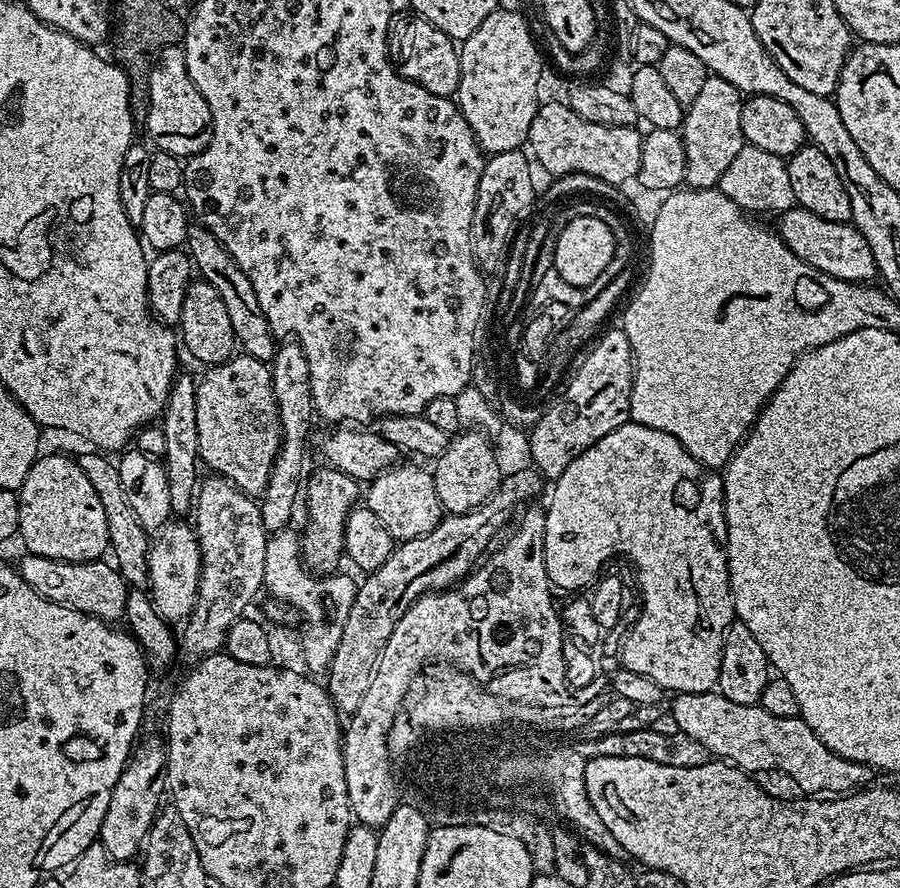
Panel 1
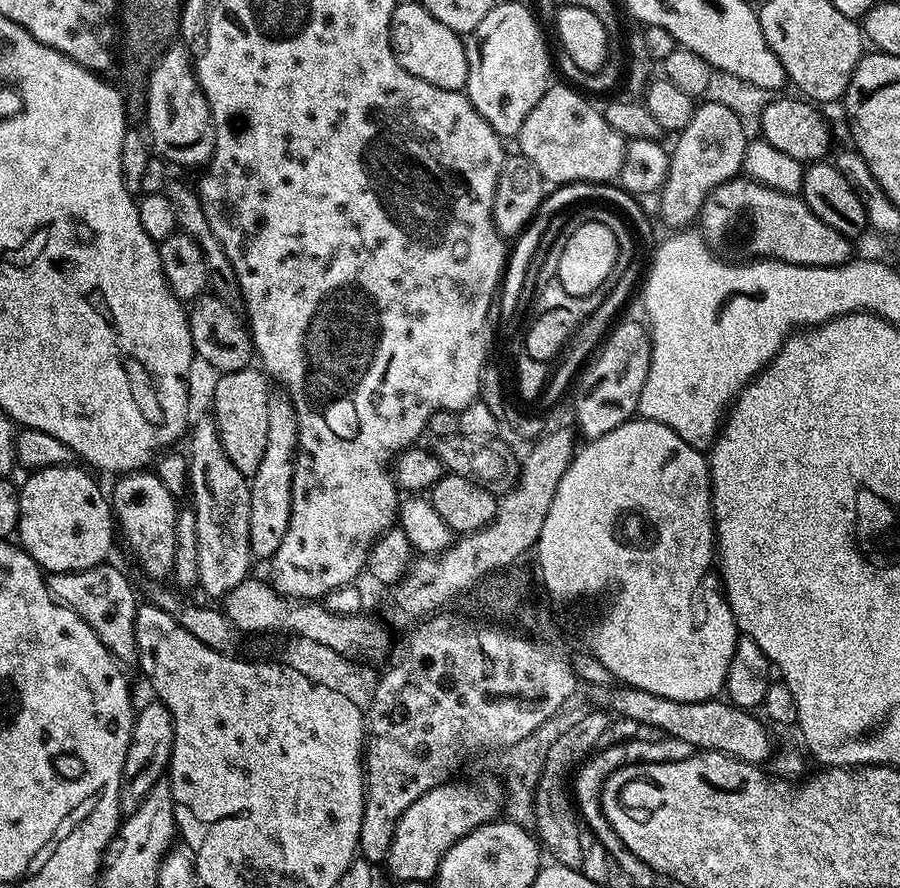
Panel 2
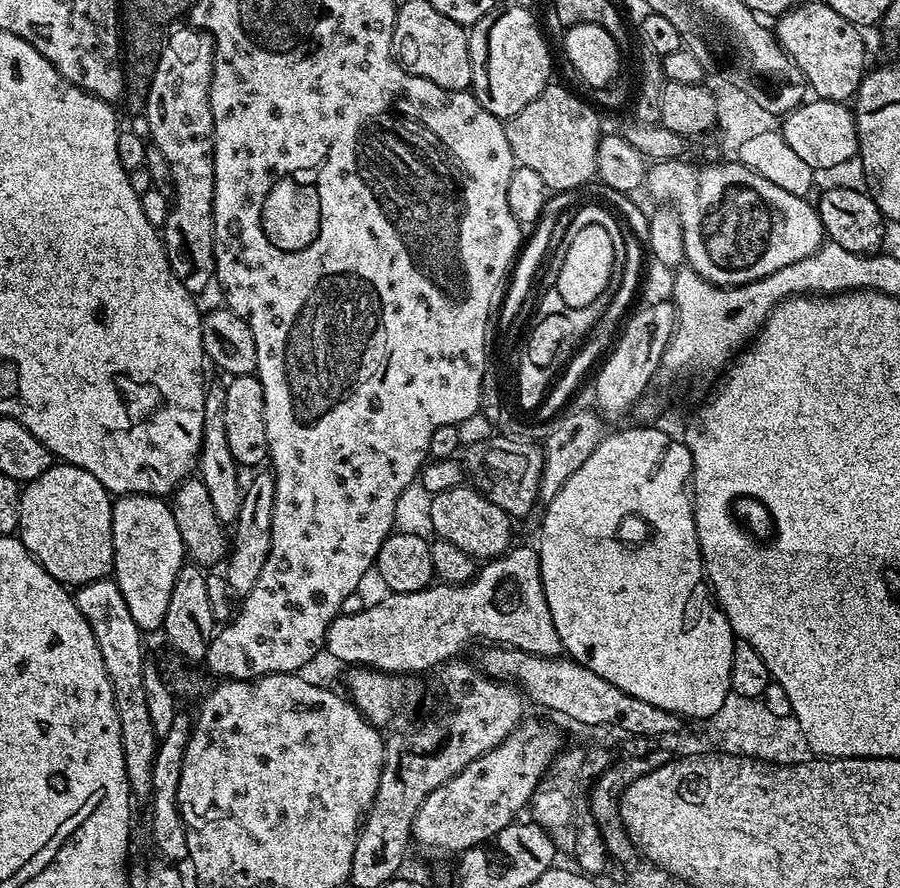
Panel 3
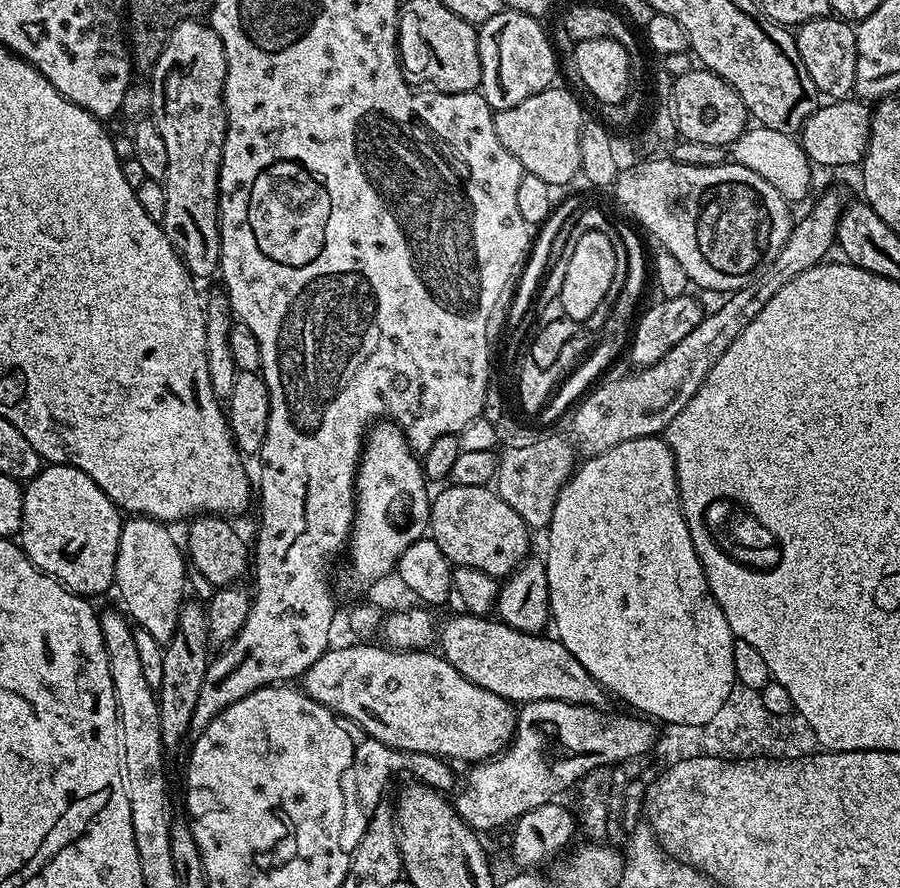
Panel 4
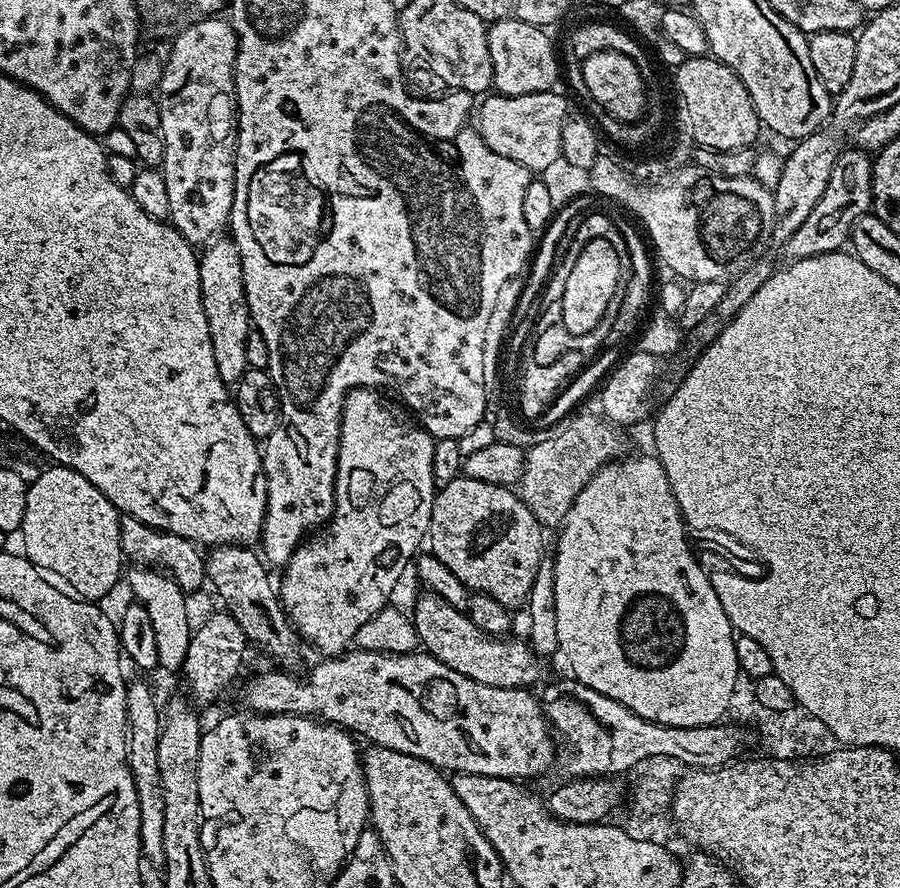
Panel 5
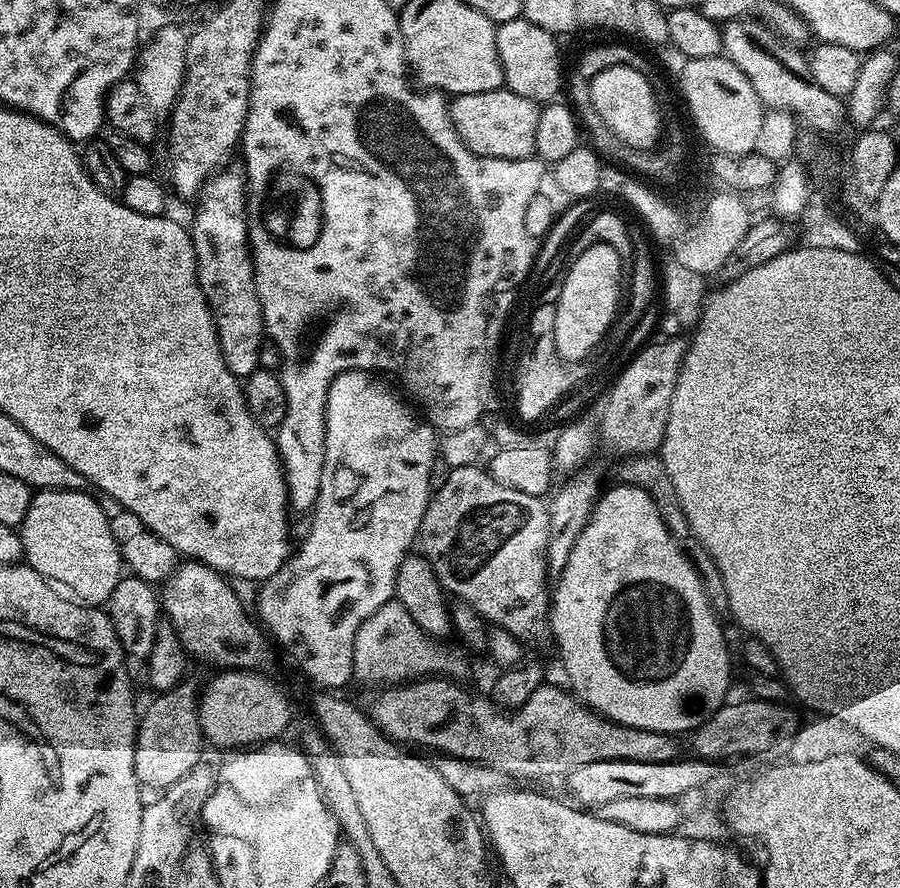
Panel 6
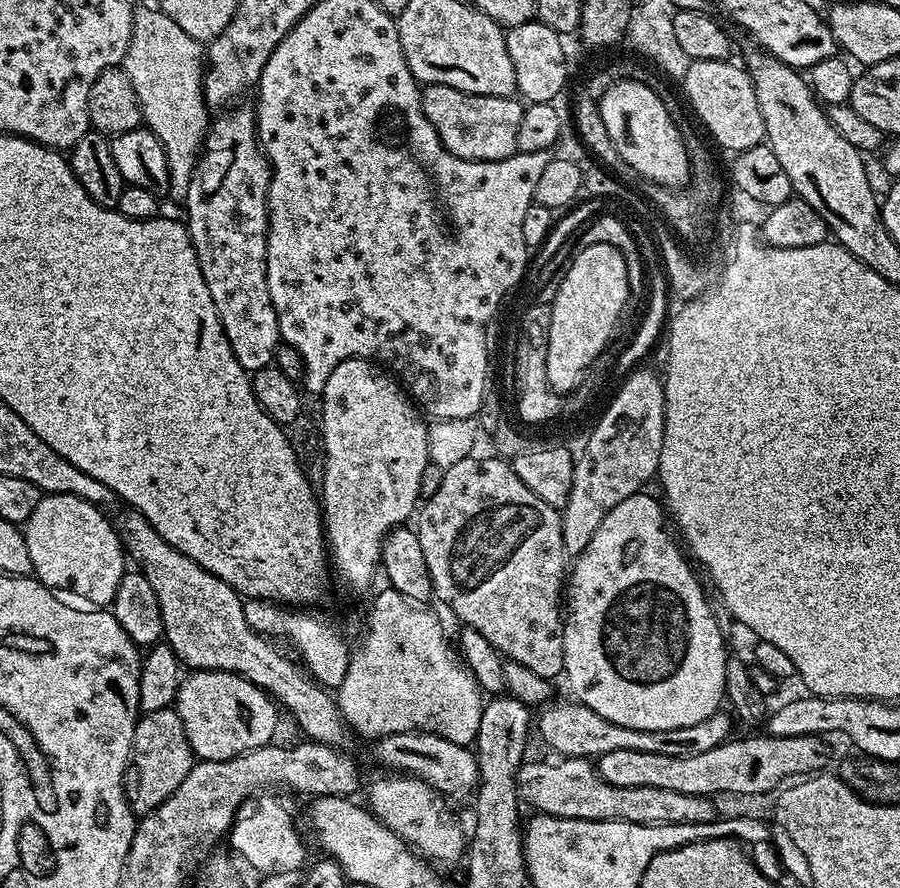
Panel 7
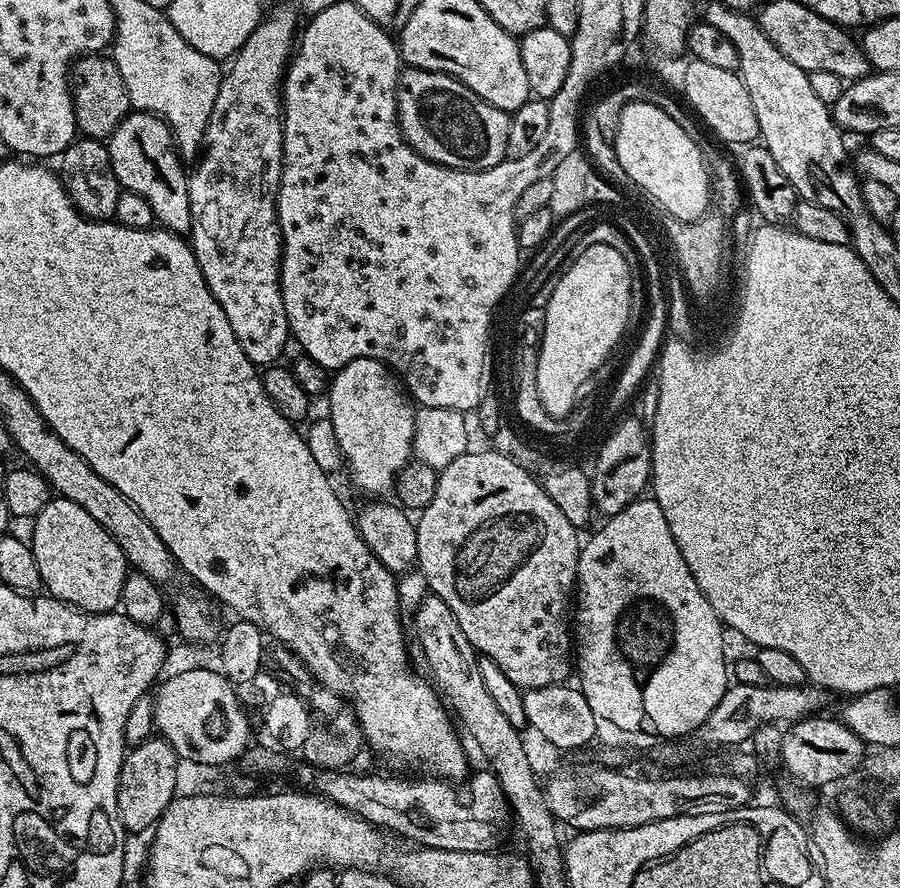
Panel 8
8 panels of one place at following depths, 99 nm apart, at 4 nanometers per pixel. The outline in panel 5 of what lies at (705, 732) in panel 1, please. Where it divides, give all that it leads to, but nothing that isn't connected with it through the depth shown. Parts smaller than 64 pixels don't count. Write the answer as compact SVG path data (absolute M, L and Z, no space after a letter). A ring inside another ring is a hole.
M432 591L419 593L411 617L416 639L423 651L450 666L450 670L466 674L466 678L474 682L499 688L528 688L540 676L541 661L523 639L508 640L478 630L478 626L470 622L467 611L455 609L445 598Z

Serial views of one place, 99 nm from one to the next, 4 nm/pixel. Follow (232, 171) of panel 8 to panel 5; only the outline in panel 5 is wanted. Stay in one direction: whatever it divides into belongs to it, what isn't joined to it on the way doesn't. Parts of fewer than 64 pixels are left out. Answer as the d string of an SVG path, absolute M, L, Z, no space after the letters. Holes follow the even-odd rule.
M217 238L199 253L198 259L202 306L206 310L206 322L210 326L214 366L218 366L218 378L222 378L224 384L235 386L242 374L249 369L246 362L246 338L253 331L252 315L242 282L242 260L238 246L231 238Z

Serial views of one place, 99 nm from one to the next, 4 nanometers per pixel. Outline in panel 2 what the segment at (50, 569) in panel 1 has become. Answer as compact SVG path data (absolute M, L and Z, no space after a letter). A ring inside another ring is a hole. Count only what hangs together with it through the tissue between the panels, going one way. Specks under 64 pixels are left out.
M105 562L77 572L53 572L47 577L47 582L52 595L61 604L73 608L96 631L102 646L106 646L106 650L110 650L110 654L121 665L137 663L134 618L138 599L136 600L136 592L122 569L115 568L112 562Z

